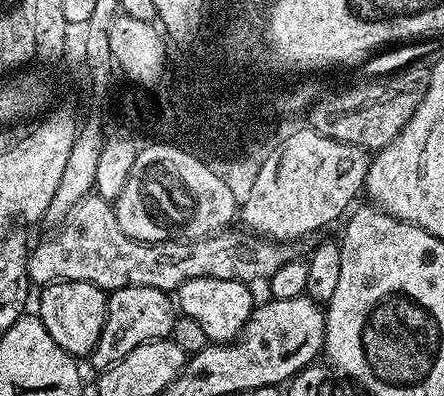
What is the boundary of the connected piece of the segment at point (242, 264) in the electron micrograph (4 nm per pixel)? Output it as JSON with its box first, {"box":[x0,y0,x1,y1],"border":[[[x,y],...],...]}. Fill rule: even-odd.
{"box":[27,194,296,293],"border":[[[90,194],[82,199],[58,224],[56,235],[43,239],[30,248],[27,272],[32,284],[85,281],[108,293],[126,287],[152,287],[168,293],[178,292],[185,281],[195,277],[240,279],[254,284],[254,279],[270,280],[277,269],[296,258],[292,244],[256,237],[246,230],[224,229],[205,239],[188,239],[170,243],[138,243],[125,237],[117,225],[115,208],[100,195]]]}

